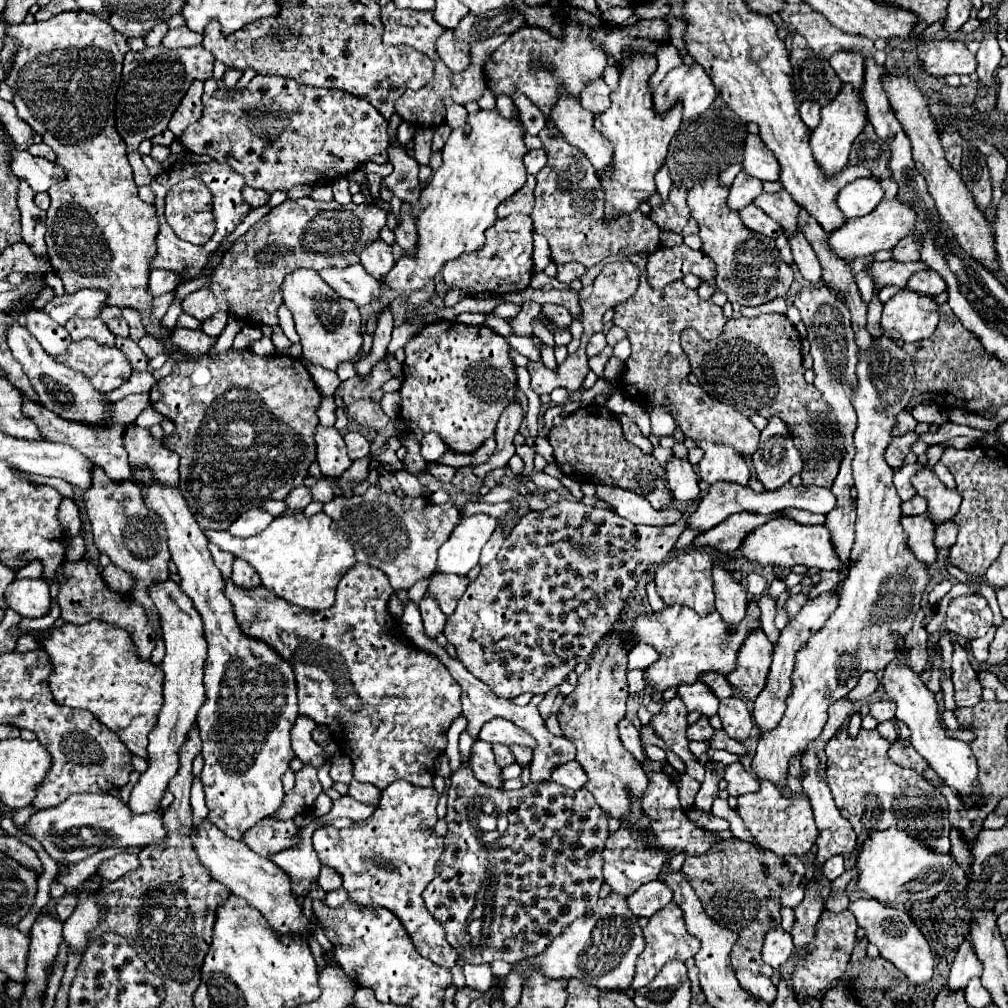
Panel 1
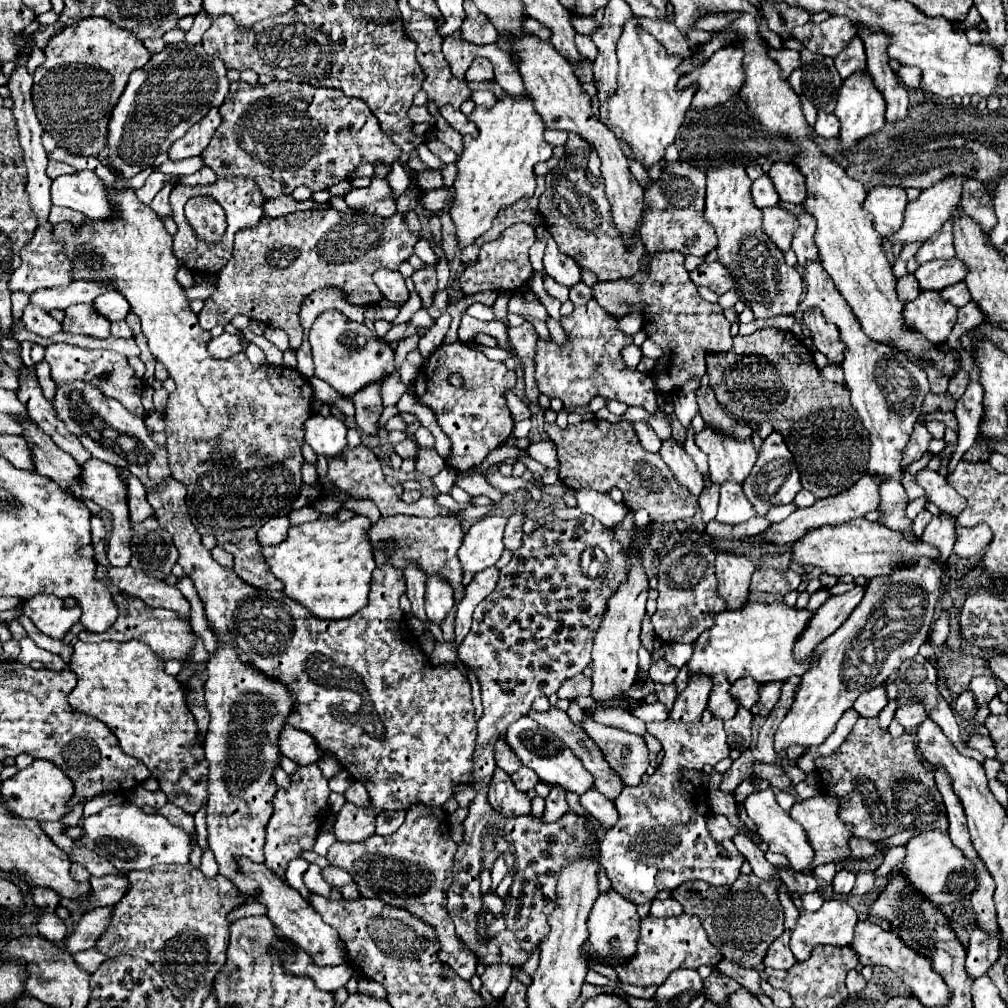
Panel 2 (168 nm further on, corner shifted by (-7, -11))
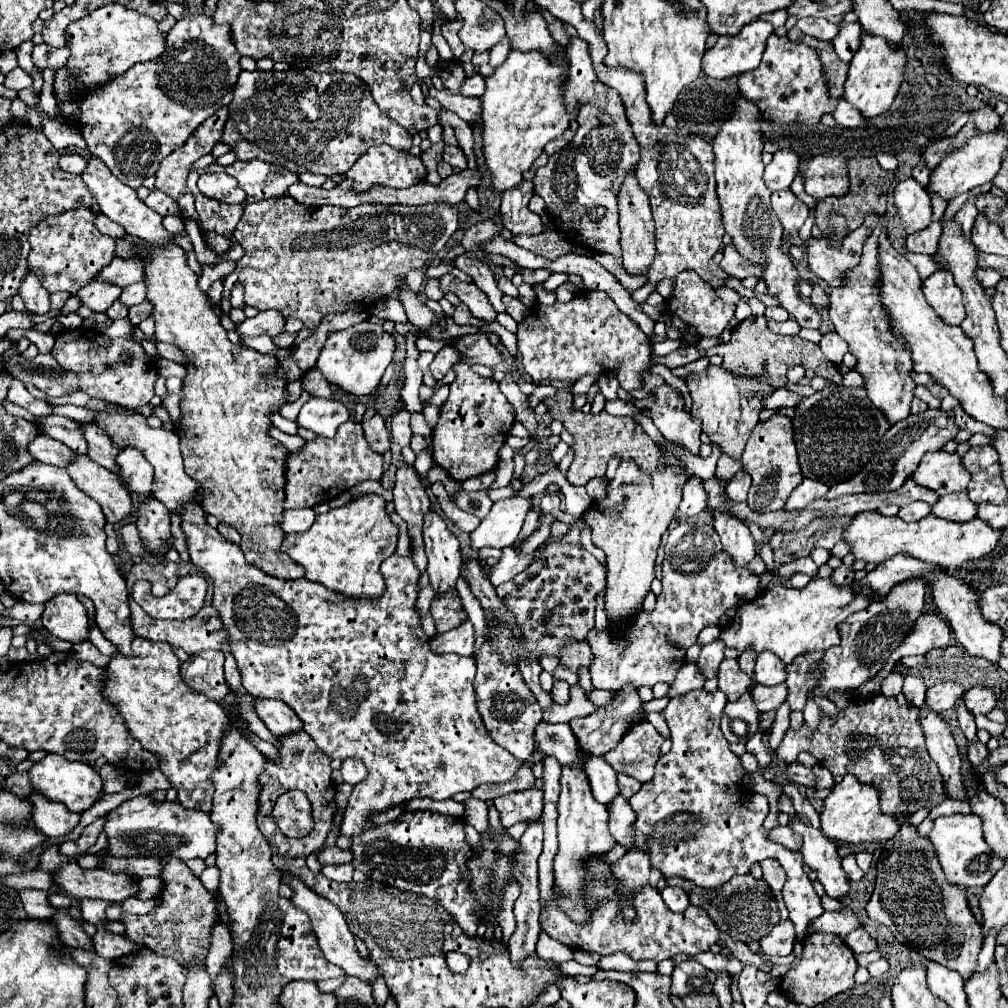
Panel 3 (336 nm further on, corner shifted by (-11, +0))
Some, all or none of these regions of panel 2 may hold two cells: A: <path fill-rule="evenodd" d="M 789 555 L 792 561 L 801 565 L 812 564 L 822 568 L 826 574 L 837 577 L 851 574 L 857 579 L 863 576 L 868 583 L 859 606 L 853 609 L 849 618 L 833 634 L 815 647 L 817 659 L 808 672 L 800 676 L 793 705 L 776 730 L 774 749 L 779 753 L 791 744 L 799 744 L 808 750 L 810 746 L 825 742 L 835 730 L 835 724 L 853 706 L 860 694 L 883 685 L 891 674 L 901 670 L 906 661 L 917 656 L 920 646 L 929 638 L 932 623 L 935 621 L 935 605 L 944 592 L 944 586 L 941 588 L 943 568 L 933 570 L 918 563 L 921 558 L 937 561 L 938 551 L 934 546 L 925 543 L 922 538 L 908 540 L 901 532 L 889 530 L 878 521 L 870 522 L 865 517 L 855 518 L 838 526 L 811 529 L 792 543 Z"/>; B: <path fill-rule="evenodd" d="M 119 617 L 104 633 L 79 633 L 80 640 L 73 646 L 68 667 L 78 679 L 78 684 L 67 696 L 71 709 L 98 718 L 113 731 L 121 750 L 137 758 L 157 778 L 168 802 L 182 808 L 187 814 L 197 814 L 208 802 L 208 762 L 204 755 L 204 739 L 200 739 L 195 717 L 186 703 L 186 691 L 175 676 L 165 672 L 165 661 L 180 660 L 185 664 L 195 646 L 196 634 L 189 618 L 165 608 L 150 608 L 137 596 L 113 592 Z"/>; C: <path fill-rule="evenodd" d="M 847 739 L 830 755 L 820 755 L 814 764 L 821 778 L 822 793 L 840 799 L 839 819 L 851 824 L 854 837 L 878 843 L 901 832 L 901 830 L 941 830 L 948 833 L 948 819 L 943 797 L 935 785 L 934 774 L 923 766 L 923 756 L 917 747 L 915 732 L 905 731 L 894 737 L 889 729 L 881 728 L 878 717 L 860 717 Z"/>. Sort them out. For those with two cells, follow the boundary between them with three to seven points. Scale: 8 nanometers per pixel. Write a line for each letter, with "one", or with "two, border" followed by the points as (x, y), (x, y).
A: two, border (918, 563), (913, 566), (899, 566), (887, 575), (877, 576), (868, 581)
B: two, border (79, 641), (129, 641), (131, 639), (138, 639), (143, 641), (164, 661)
C: one

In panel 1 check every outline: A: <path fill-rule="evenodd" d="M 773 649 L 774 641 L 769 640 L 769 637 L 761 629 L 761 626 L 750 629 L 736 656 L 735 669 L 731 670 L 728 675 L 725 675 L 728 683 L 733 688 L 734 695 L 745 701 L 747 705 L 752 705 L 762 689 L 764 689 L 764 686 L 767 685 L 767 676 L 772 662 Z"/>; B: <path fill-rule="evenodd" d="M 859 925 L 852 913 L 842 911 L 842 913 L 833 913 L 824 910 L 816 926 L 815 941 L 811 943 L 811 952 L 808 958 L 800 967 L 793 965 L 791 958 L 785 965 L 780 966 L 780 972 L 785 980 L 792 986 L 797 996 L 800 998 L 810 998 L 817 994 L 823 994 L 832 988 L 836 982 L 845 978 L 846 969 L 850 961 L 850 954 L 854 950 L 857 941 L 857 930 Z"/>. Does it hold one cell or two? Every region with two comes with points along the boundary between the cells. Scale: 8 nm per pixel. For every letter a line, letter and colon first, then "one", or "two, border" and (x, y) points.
A: one
B: one

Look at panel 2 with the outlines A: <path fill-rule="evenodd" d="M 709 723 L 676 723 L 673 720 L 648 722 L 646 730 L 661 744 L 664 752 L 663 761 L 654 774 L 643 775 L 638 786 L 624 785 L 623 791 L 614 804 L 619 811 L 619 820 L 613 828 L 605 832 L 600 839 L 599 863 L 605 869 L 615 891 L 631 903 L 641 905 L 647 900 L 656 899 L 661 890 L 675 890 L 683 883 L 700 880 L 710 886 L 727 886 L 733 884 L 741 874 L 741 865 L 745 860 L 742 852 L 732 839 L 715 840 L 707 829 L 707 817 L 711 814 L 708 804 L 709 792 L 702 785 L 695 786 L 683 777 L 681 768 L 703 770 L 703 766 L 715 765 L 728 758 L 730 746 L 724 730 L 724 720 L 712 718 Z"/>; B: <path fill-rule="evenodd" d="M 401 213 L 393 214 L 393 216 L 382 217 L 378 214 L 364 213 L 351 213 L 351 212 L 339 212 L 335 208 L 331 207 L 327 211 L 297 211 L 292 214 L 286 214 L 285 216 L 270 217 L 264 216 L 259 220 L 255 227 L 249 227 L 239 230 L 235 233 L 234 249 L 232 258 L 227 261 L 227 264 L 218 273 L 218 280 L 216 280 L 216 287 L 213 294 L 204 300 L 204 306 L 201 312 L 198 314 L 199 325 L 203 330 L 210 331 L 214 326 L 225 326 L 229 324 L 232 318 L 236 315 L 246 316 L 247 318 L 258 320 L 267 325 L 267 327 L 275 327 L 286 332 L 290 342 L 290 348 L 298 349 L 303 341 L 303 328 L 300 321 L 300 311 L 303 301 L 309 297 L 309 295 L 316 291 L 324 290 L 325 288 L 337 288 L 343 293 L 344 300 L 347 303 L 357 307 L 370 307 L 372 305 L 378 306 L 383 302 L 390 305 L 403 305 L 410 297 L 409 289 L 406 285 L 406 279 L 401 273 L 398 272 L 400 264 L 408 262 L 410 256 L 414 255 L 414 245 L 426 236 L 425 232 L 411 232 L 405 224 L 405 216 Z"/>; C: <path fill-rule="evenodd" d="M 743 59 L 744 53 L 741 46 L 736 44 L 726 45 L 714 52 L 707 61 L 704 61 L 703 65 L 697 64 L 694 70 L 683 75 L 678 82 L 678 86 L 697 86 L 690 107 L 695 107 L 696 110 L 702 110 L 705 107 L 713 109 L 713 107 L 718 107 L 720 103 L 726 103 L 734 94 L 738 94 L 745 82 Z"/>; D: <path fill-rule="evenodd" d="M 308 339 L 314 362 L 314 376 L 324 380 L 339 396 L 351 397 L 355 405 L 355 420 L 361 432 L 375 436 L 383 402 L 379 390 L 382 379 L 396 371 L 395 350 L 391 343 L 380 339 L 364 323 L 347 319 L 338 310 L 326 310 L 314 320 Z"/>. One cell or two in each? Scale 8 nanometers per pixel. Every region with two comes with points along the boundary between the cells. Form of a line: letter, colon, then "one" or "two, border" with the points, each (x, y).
A: one
B: two, border (397, 271), (387, 267), (379, 267), (372, 274), (372, 280), (378, 287), (384, 301)
C: one
D: two, border (381, 381), (374, 381), (362, 387), (351, 397)

